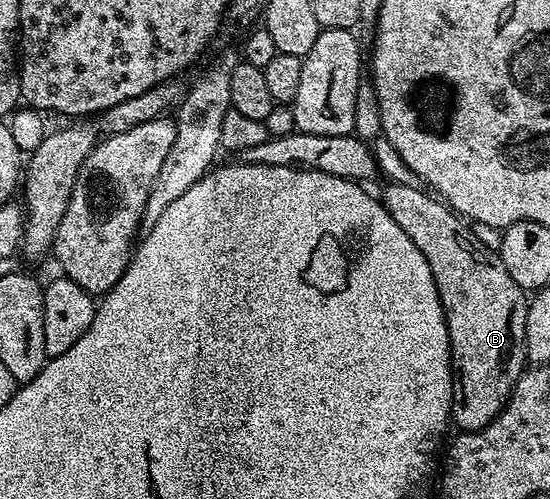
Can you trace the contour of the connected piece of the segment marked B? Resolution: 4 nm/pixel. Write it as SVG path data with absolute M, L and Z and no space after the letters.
M395 183L385 186L382 200L386 211L390 211L390 219L394 219L394 223L406 231L414 247L418 247L426 263L430 263L430 275L434 275L440 306L444 308L454 374L451 424L460 431L485 429L500 414L508 396L512 394L512 388L526 368L524 336L529 298L525 290L520 289L514 279L510 279L510 271L506 271L499 252L481 243L474 235L471 224L459 213L449 209L439 197L423 188L415 189Z

